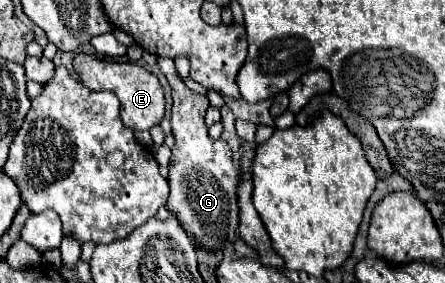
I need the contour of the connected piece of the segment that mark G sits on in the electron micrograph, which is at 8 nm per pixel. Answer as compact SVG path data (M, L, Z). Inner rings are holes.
M161 57L159 69L165 73L171 85L171 129L175 137L175 145L171 149L169 161L169 199L167 209L175 215L181 229L191 235L191 239L205 251L217 253L223 249L223 243L233 243L237 239L239 227L239 203L237 203L237 187L241 183L241 167L233 161L233 151L221 139L211 139L209 129L203 121L205 109L209 101L205 95L193 93L183 79L179 77L173 59Z

